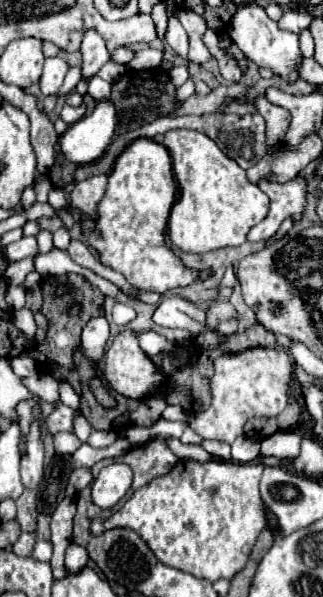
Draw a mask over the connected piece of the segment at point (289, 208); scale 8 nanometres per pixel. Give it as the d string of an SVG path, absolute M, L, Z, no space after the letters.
M295 176L289 182L271 182L271 180L259 180L257 186L269 196L271 208L269 214L249 230L247 240L249 242L263 242L271 234L277 232L283 220L293 220L299 222L305 216L305 206L307 206L307 182L303 176Z

